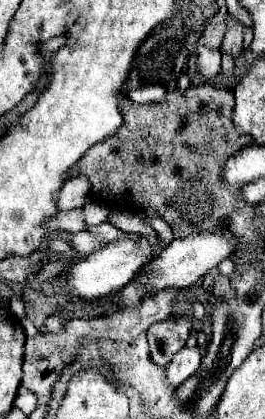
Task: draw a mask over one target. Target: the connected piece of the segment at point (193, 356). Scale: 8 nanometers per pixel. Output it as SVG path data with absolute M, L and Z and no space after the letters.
M184 347L182 351L178 351L178 355L174 355L170 365L166 367L168 381L174 387L182 385L190 375L194 375L198 371L200 359L202 359L202 353L198 347Z

